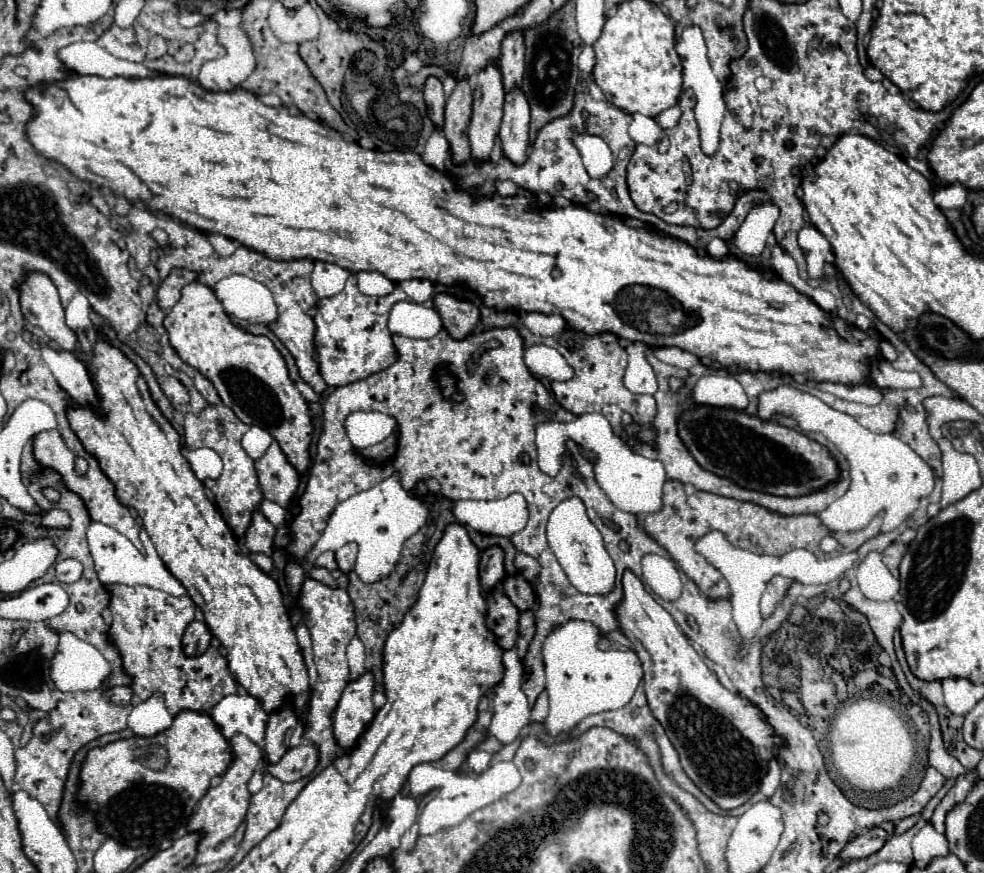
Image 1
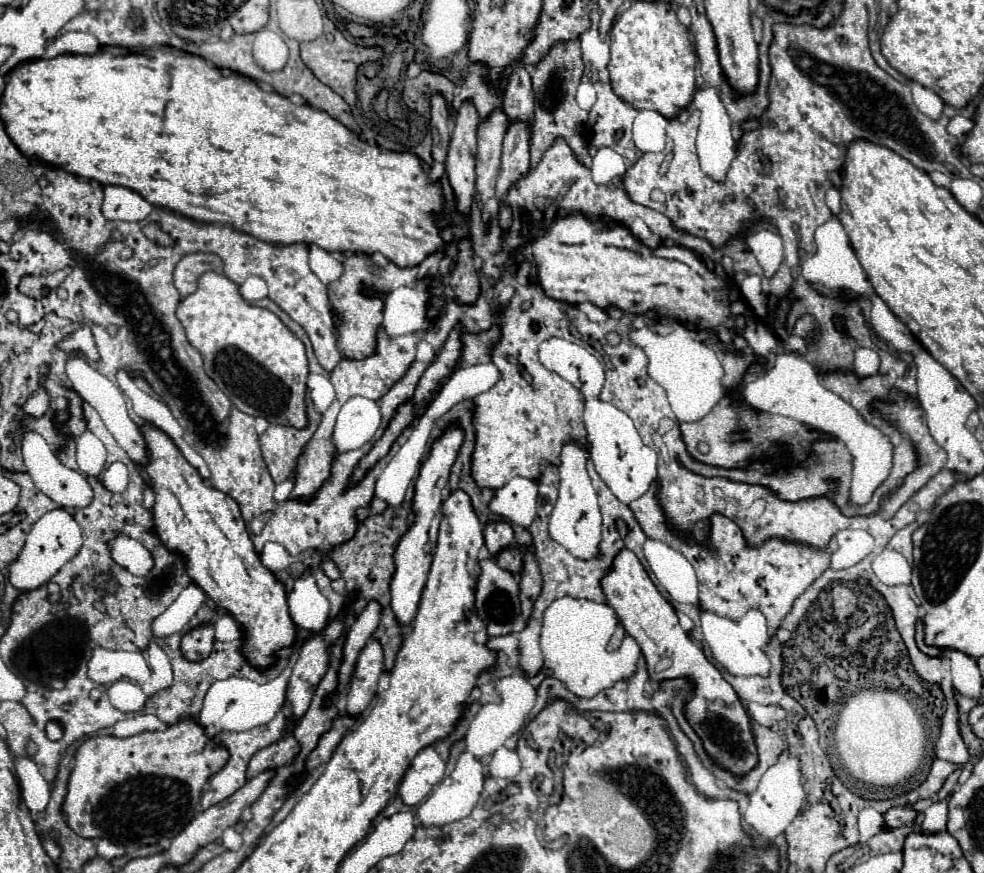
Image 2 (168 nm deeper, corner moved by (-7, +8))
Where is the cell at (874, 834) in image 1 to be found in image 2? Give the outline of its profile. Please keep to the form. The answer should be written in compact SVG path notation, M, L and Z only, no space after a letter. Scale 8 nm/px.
M907 805L907 807L889 809L883 817L885 817L885 829L897 829L897 827L903 827L903 825L913 827L913 819L917 817L917 813Z

